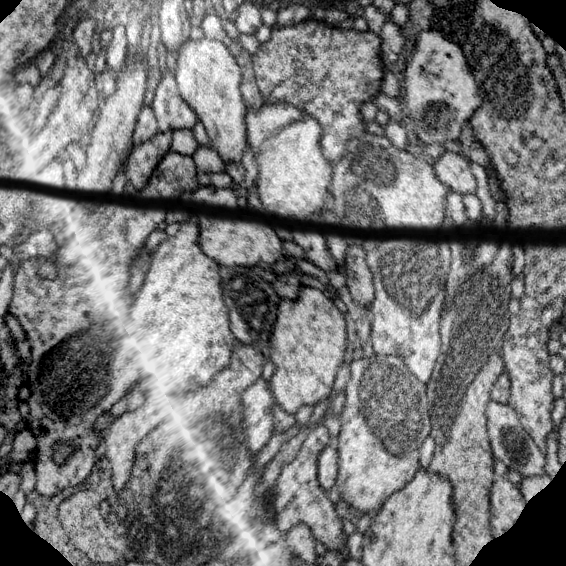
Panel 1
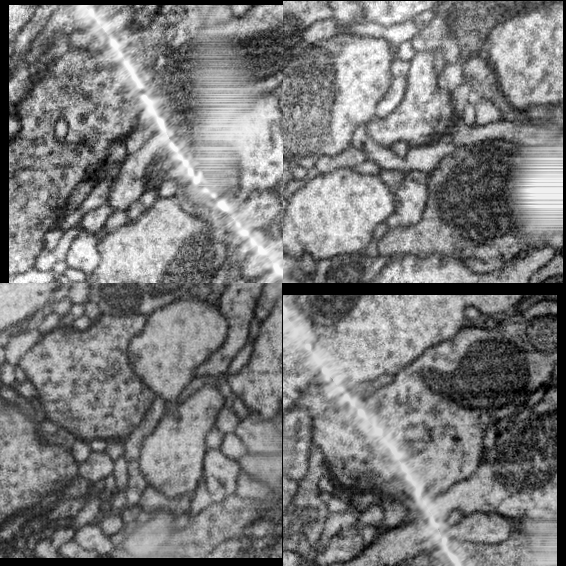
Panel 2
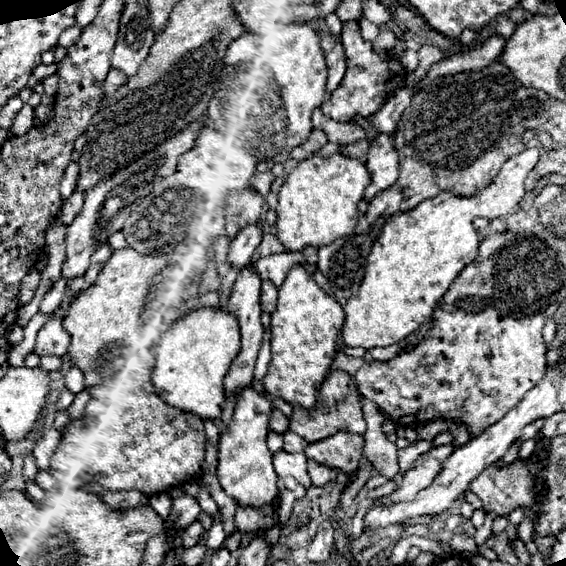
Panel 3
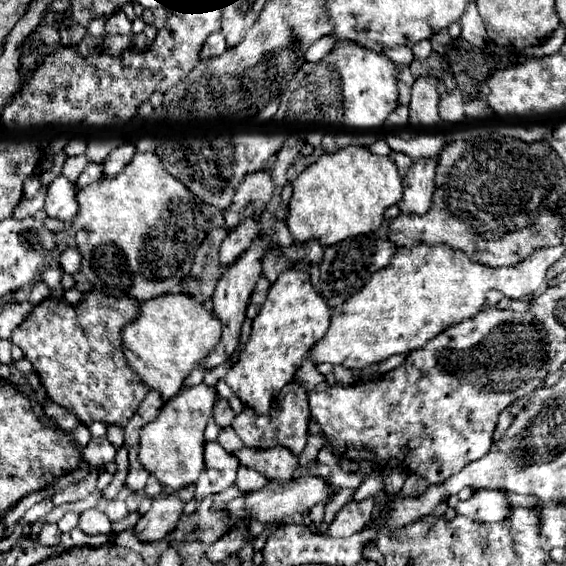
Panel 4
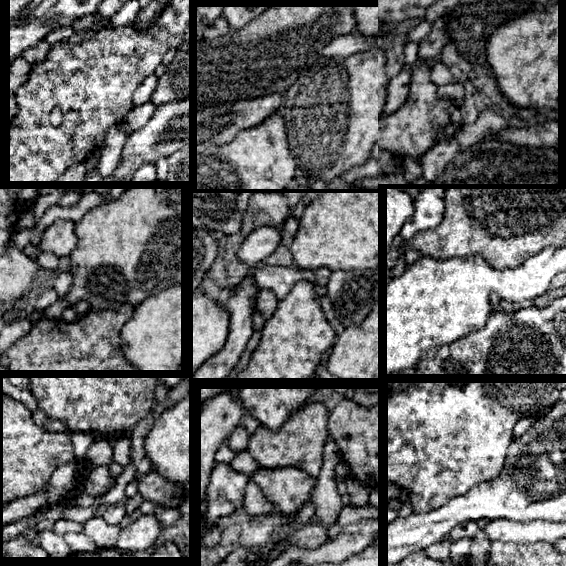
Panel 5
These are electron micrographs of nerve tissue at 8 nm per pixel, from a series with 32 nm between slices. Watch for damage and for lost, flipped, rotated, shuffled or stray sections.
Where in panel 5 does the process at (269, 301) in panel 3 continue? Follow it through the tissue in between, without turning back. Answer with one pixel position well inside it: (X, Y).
(267, 303)

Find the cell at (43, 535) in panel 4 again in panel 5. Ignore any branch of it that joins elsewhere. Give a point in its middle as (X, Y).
(58, 550)

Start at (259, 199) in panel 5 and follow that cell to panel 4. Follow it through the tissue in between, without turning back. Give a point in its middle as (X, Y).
(252, 197)

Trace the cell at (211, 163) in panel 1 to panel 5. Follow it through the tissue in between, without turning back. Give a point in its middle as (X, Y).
(237, 440)

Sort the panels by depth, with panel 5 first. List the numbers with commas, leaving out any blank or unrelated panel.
5, 3, 2, 4, 1

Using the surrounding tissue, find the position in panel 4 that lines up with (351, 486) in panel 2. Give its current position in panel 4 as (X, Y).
(351, 458)

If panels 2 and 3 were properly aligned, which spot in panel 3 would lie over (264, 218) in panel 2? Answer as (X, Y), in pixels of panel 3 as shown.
(249, 218)

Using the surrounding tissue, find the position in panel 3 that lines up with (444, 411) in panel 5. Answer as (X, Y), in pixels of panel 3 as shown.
(471, 340)

